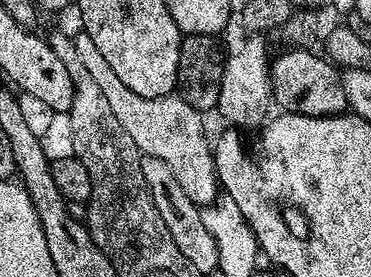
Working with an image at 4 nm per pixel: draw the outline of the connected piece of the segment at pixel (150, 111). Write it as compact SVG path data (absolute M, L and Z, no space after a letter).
M83 29L75 32L76 48L86 65L90 77L94 77L98 89L102 89L106 101L110 101L110 109L114 109L114 117L122 124L122 129L134 137L134 145L150 157L158 157L158 161L166 161L178 177L178 185L182 185L186 197L197 205L212 205L217 202L216 194L221 194L220 181L216 177L216 157L210 146L210 139L204 136L204 123L201 112L195 111L184 99L175 94L163 95L162 97L138 97L134 89L126 89L118 77L114 77L114 69L102 52L94 46L94 41Z

